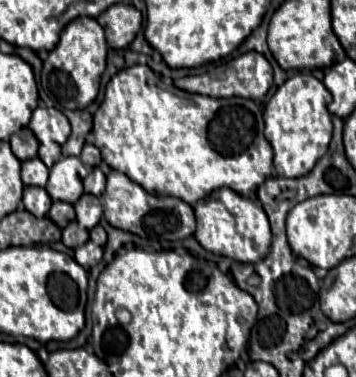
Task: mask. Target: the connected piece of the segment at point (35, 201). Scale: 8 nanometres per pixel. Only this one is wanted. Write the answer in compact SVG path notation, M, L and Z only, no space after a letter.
M34 185L24 187L24 207L30 213L34 213L36 217L46 217L50 205L52 205L52 199L44 187L34 187Z

